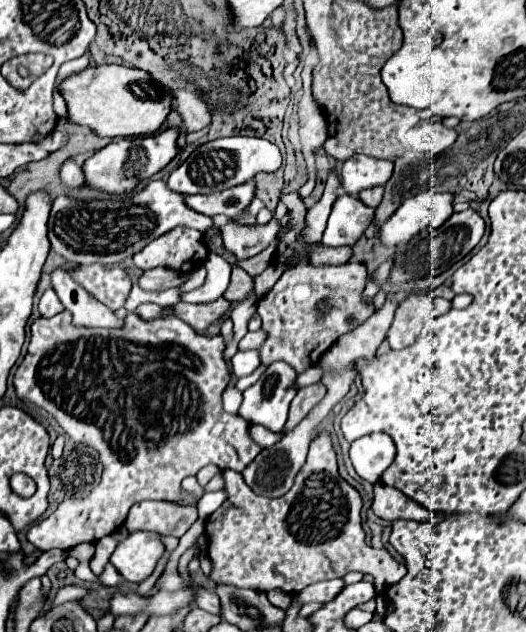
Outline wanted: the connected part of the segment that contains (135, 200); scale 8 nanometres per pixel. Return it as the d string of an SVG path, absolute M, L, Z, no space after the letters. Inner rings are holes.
M149 181L143 191L125 199L79 201L67 195L59 195L53 201L49 215L49 241L51 249L71 263L115 265L127 257L133 257L153 239L161 237L177 225L197 229L205 237L205 243L209 243L207 235L217 231L211 217L195 213L183 203L181 193L171 191L163 181Z

